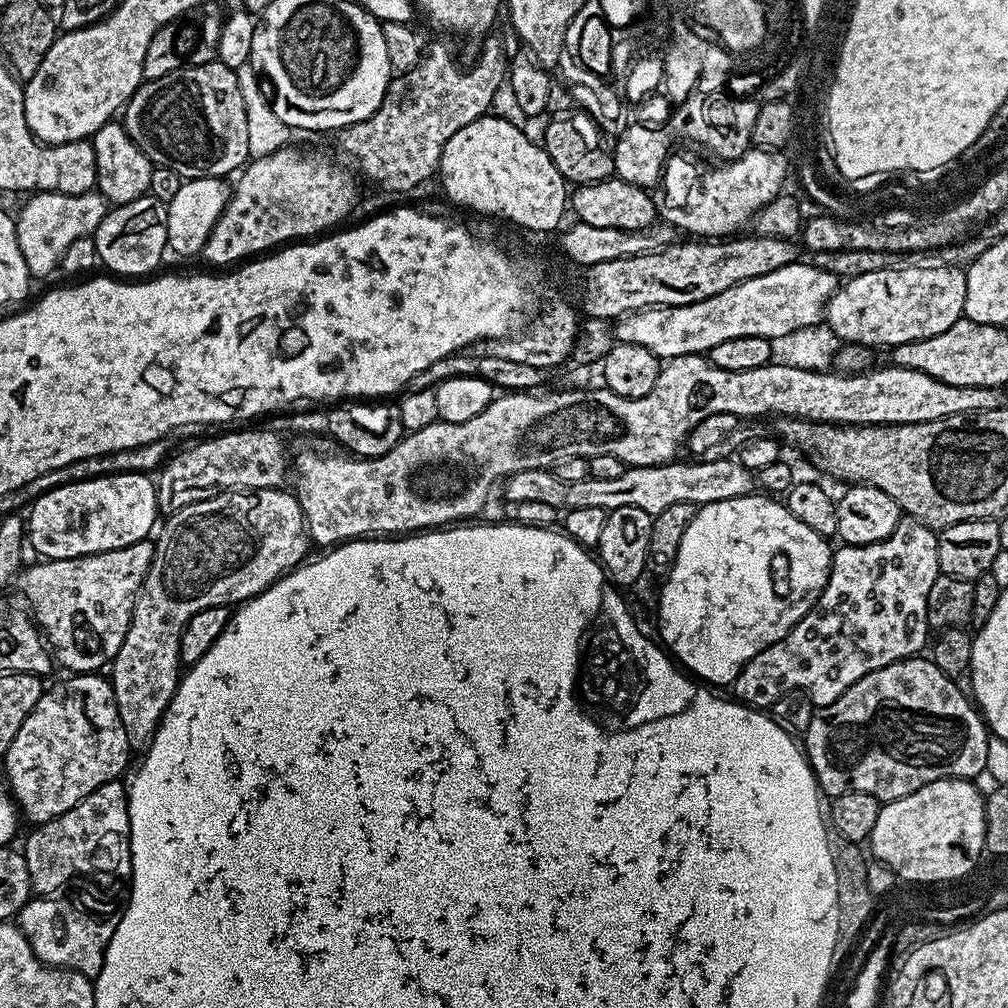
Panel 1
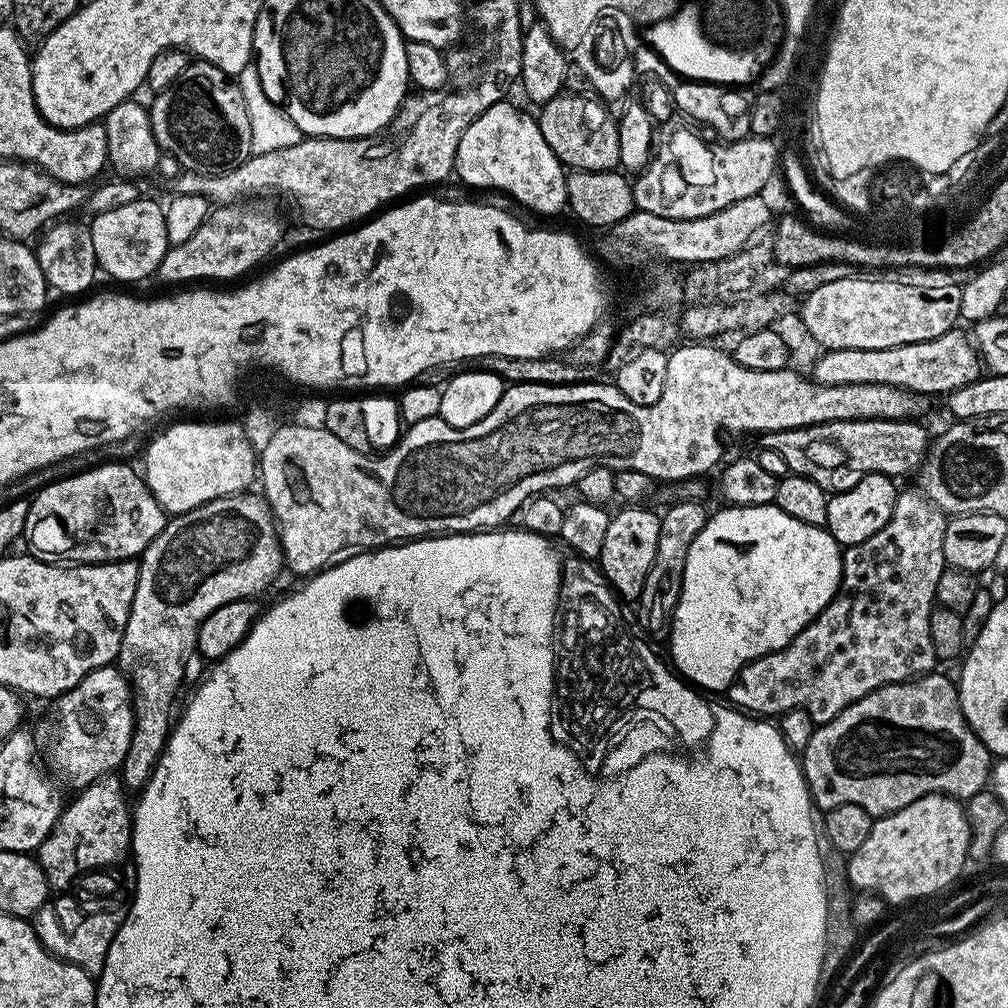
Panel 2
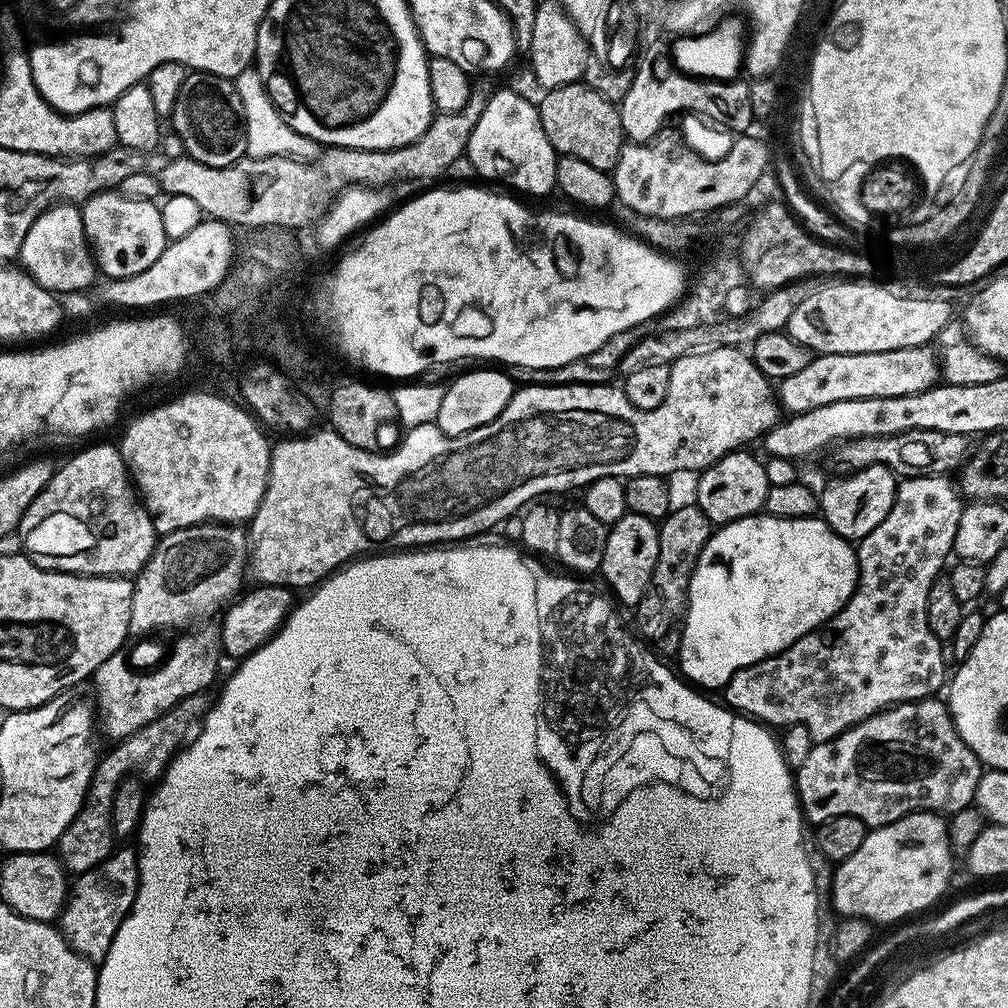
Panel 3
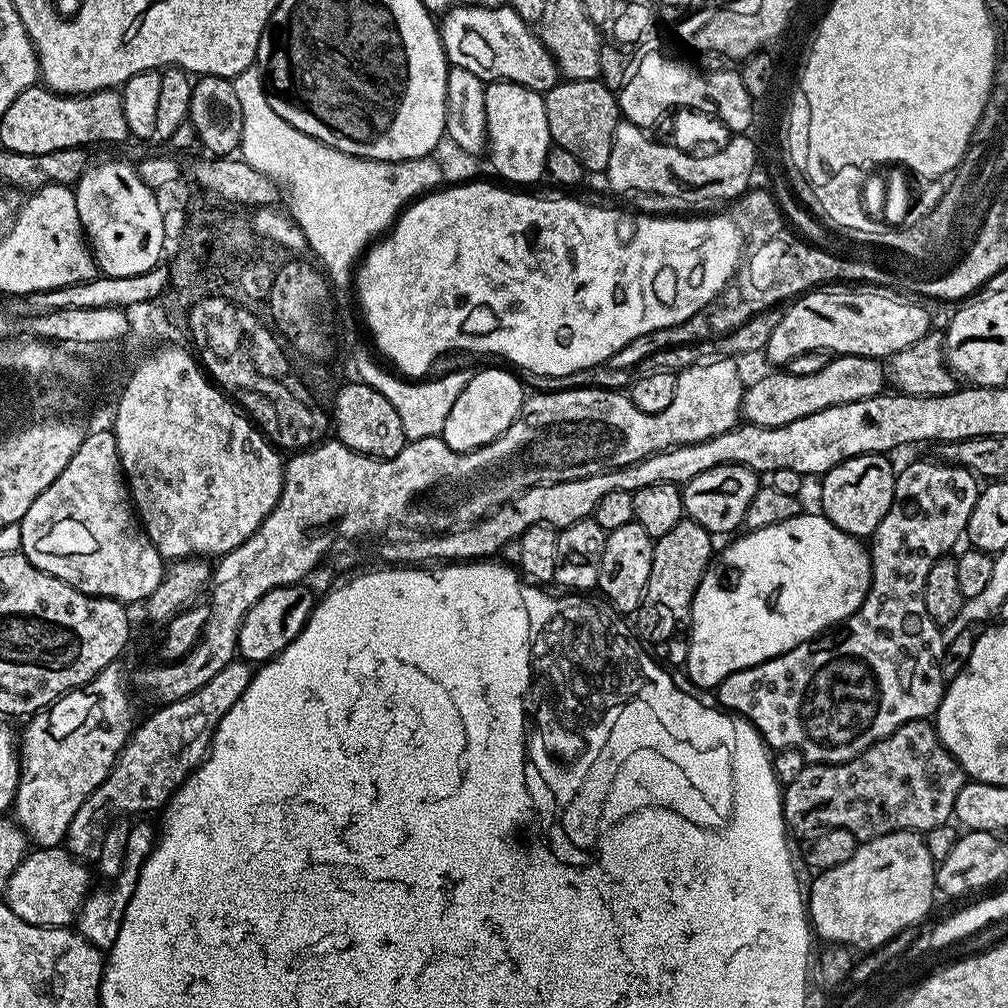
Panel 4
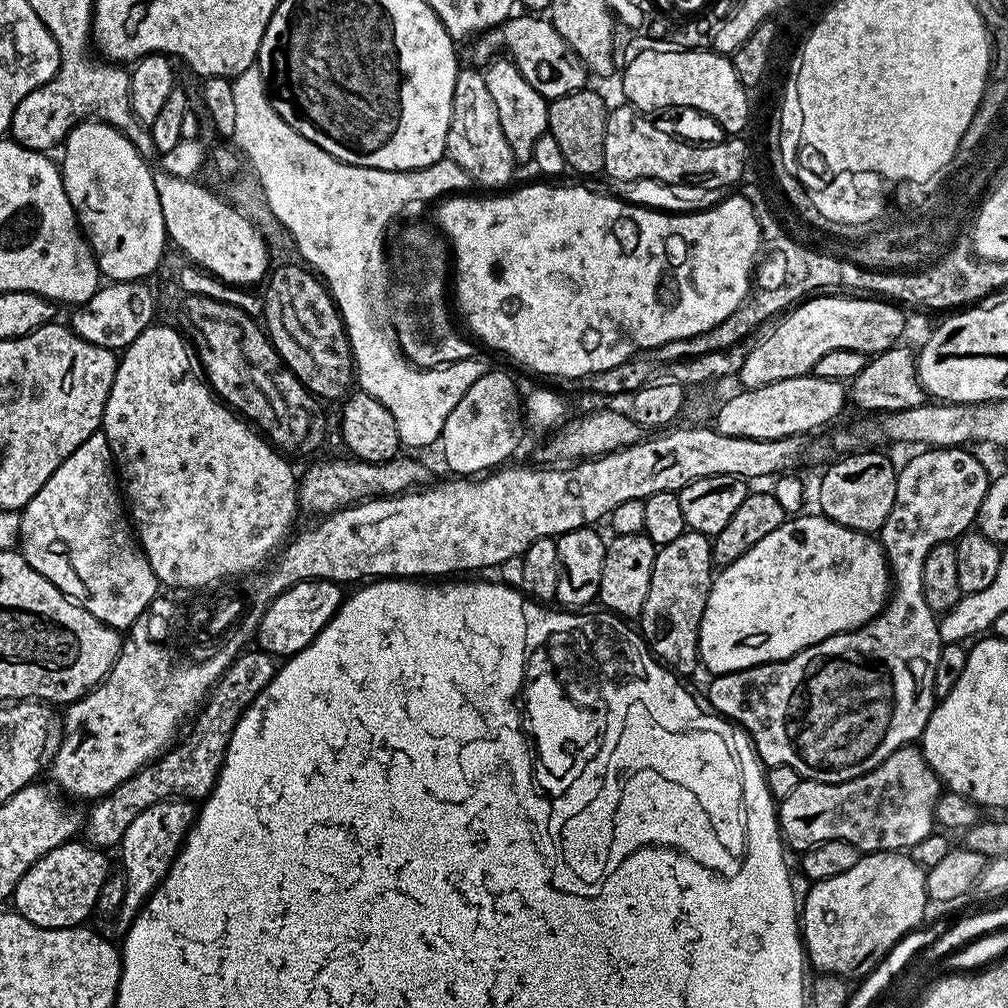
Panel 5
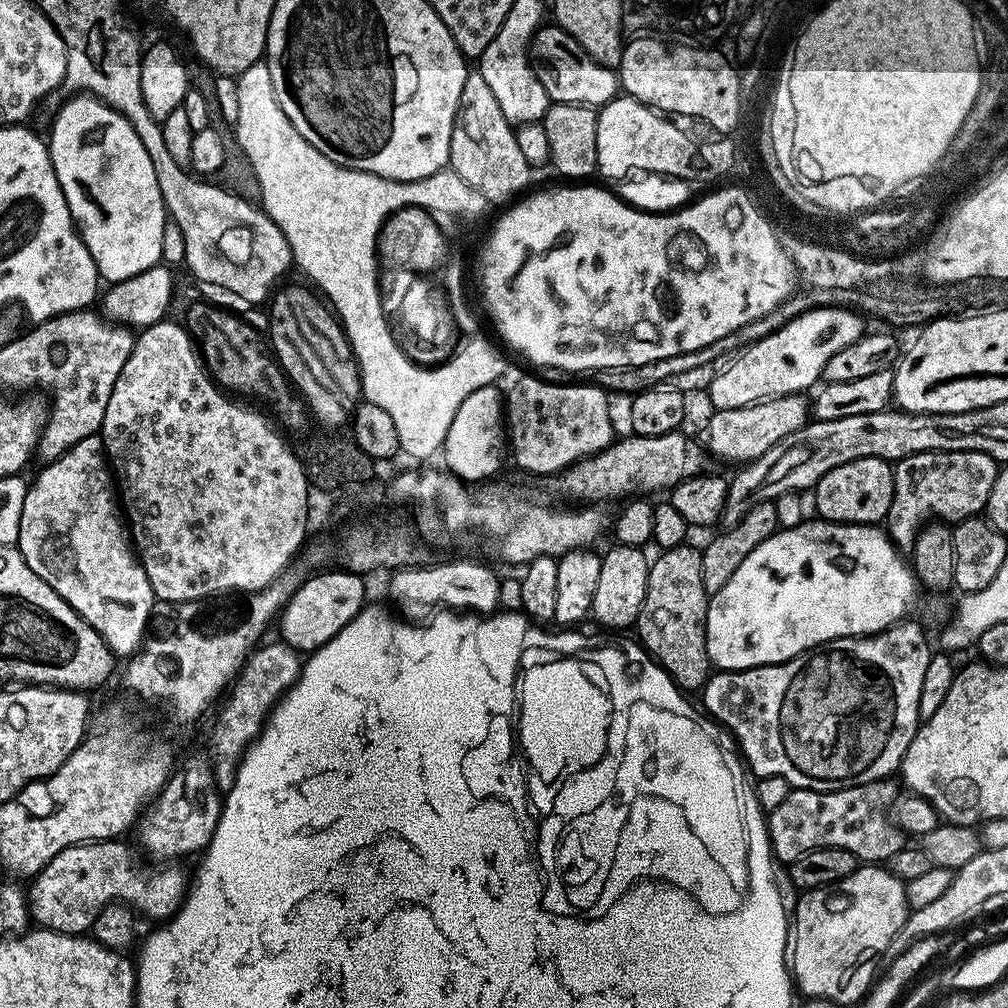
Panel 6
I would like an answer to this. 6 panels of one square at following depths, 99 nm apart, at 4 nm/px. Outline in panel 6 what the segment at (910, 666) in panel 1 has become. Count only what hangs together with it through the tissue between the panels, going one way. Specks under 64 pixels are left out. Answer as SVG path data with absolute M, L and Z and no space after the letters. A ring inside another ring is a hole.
M893 779L875 780L872 783L859 784L856 787L839 788L833 792L815 792L809 788L797 788L789 794L786 802L778 806L778 810L767 813L768 841L772 844L772 854L781 865L792 863L798 854L806 854L806 850L815 848L841 848L850 850L857 861L870 864L887 862L898 850L906 847L905 833L890 823L888 813L893 802L899 799L900 790L893 783Z

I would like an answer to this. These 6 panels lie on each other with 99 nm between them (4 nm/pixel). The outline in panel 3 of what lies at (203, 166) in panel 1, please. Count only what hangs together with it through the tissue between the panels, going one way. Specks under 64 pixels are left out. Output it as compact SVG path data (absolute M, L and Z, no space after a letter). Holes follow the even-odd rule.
M195 70L189 71L186 82L182 82L178 102L174 102L170 123L172 123L170 124L171 131L176 132L178 138L182 138L184 154L206 166L230 166L248 156L244 107L236 93L235 83L227 76L215 76L209 72Z

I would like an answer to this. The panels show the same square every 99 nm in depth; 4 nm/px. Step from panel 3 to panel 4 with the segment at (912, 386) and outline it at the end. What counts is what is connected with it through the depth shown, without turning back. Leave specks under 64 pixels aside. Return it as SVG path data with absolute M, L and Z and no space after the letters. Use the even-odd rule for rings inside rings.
M837 355L818 374L794 376L784 370L776 370L773 376L749 383L744 390L742 416L749 424L763 428L786 426L806 414L826 410L846 402L858 402L862 398L879 396L886 388L886 368L879 359L870 356Z

